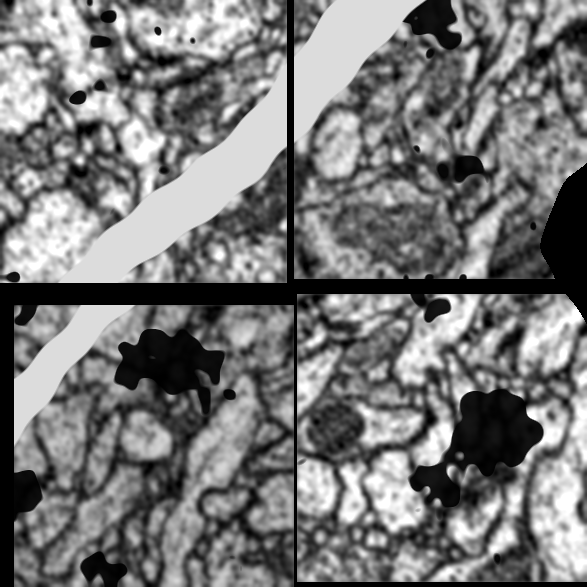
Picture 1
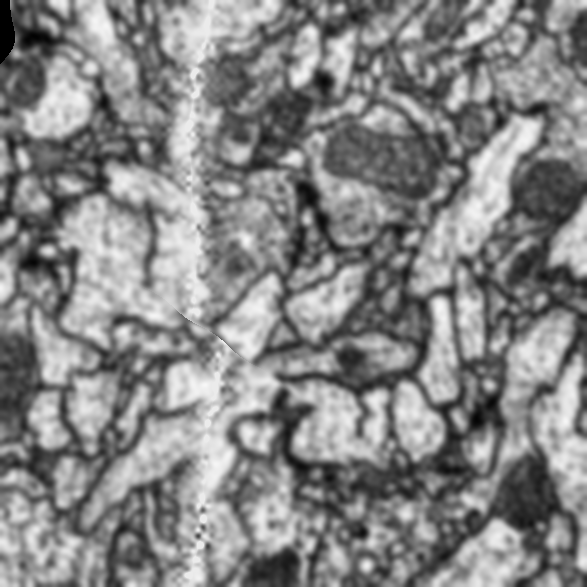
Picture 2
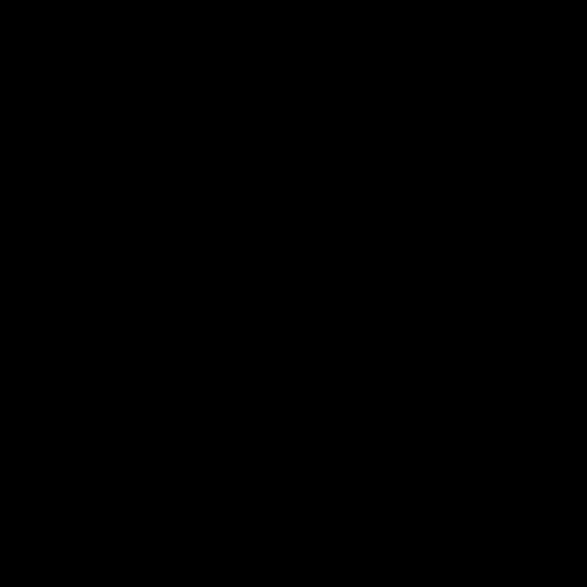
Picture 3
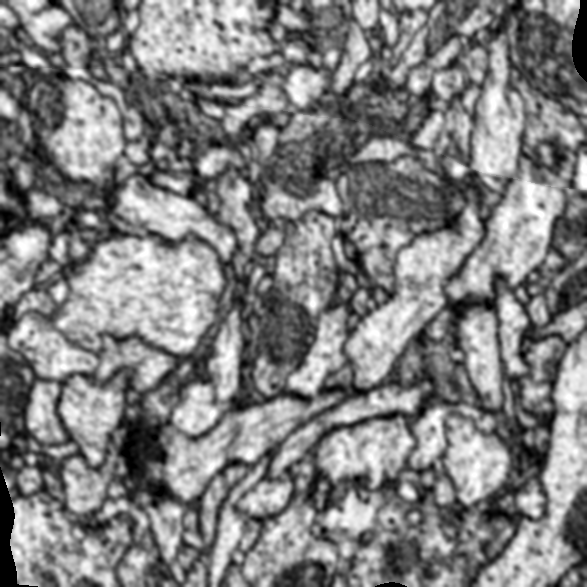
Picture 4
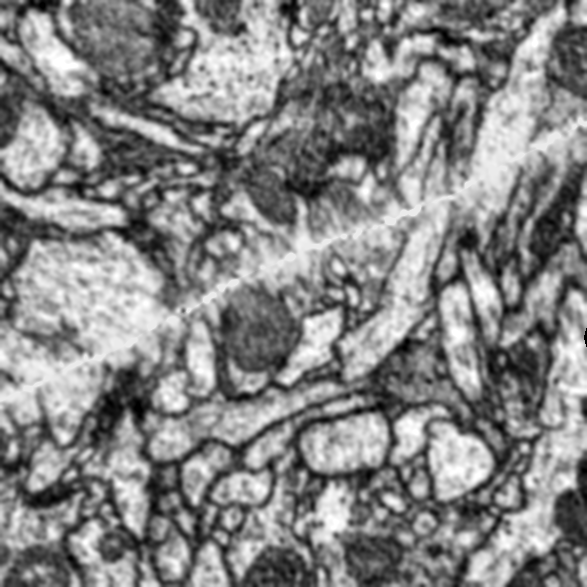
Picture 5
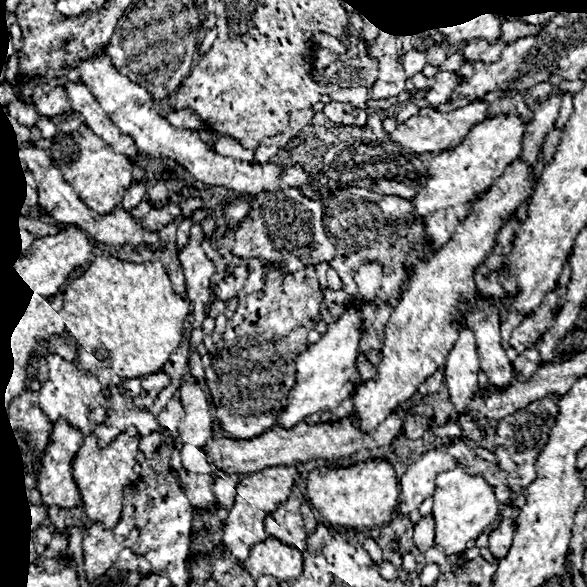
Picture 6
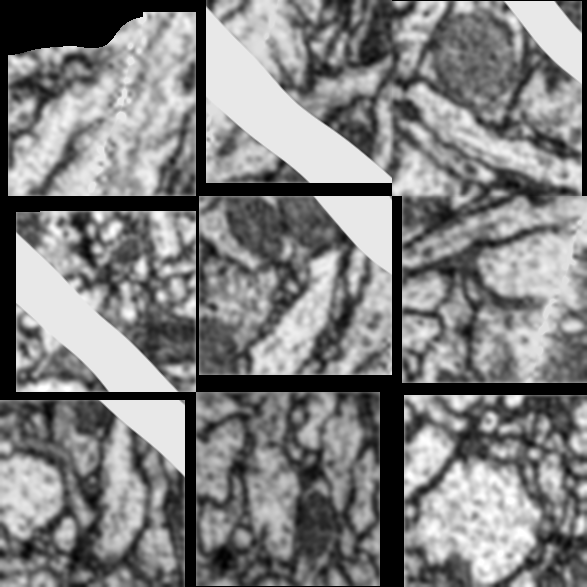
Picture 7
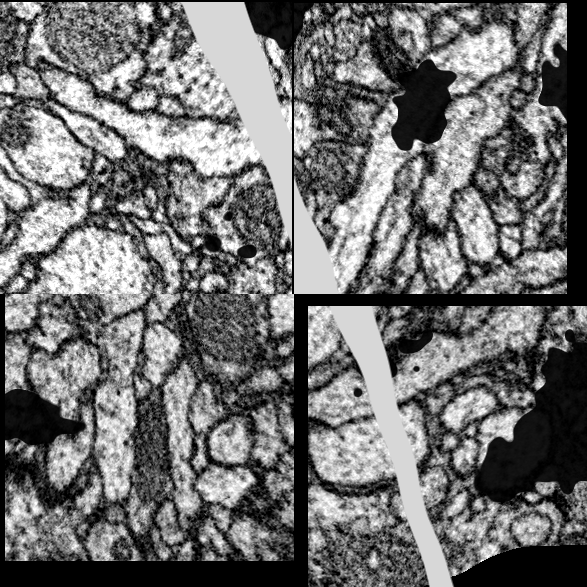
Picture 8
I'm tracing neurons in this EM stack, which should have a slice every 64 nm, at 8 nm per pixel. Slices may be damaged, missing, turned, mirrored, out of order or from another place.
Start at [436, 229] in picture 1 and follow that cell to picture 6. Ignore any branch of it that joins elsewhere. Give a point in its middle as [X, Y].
[368, 225]

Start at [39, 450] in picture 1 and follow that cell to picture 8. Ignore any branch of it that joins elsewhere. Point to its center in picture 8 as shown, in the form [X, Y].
[10, 360]

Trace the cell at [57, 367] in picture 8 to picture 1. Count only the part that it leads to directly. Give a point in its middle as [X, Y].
[64, 431]

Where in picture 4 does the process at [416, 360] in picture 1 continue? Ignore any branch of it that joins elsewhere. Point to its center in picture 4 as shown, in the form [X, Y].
[518, 238]

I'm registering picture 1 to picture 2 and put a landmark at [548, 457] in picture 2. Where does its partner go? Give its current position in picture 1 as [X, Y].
[542, 543]

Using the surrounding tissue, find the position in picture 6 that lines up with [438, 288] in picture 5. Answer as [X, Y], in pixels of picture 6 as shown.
[451, 346]

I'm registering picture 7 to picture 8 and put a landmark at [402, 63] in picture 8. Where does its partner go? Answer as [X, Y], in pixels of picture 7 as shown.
[20, 109]

